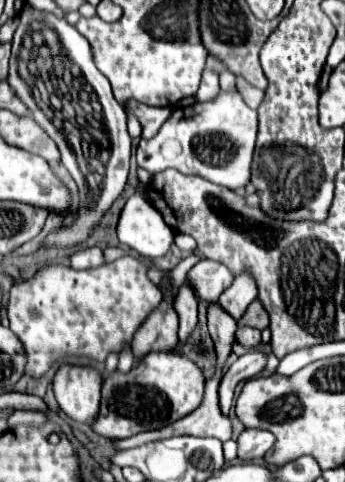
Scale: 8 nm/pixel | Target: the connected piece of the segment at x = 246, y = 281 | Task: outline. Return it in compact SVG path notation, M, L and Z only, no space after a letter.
M244 272L244 274L236 276L234 284L232 284L226 292L222 292L222 296L218 298L218 302L220 302L220 306L222 306L228 314L232 314L232 316L238 320L238 318L246 312L248 304L250 304L256 296L258 296L258 294L256 294L256 282L254 282L254 278L252 278L248 272Z

